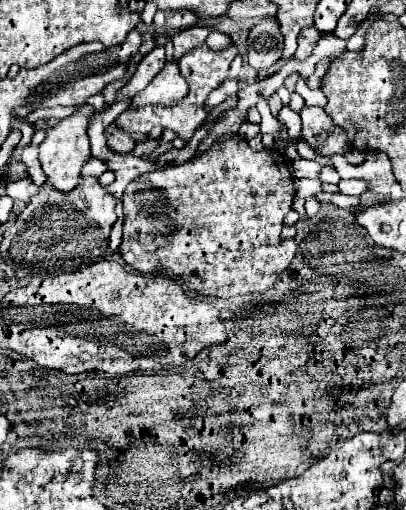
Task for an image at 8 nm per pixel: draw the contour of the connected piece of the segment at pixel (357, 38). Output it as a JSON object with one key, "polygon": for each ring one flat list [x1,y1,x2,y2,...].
{"polygon":[[369,16,367,20,363,20,359,26,357,26,357,30,355,30,355,34,351,36,351,38,347,38,345,42,347,42,347,48,349,50,359,50,359,48,363,48,363,36,365,36,365,32,367,32,367,28,369,28,369,24,373,22,373,18,375,16]]}

